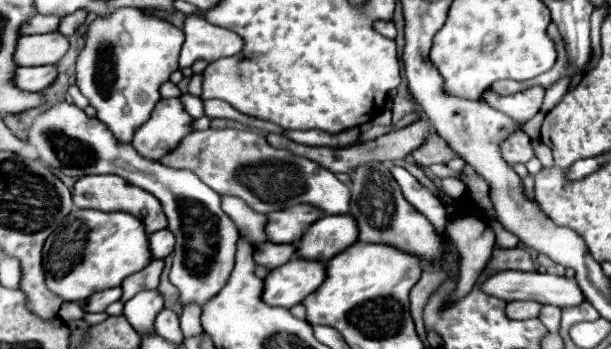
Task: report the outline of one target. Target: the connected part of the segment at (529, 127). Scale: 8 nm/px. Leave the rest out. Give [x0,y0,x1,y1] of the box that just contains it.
[524,111,544,139]

